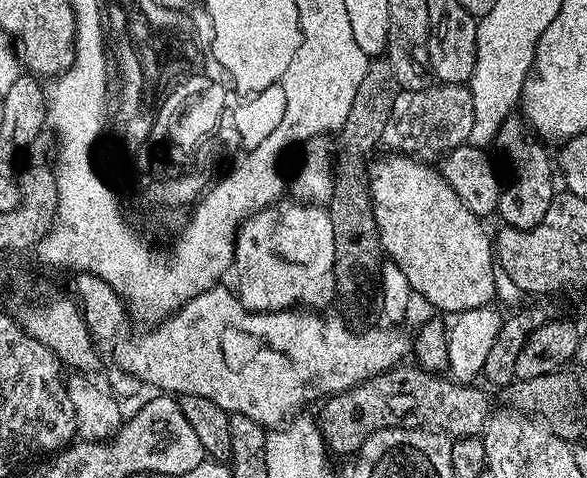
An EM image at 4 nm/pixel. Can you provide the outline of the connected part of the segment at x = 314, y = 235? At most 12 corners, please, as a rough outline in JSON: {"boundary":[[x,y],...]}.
{"boundary":[[324,205],[241,223],[235,293],[255,314],[335,298]]}

